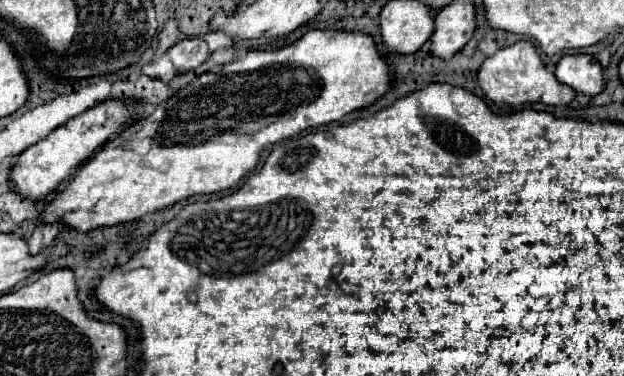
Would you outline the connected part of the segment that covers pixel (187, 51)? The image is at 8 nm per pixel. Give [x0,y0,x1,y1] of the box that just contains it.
[166,38,210,72]

